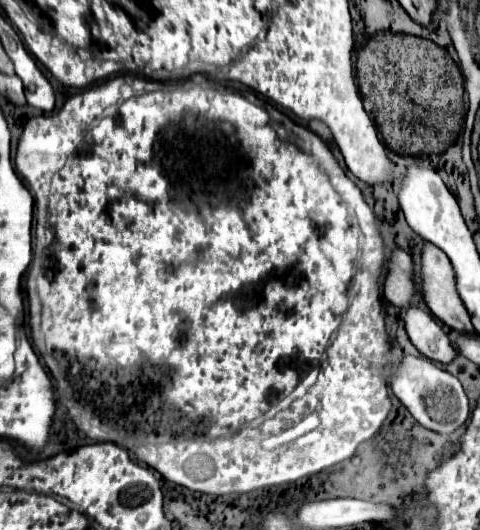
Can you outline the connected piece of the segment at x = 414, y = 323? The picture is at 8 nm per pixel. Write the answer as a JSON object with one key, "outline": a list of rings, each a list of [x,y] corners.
{"outline":[[[410,306],[406,310],[406,332],[412,344],[434,362],[450,364],[458,356],[448,334],[438,326],[438,322],[430,314],[422,312],[420,308]]]}

